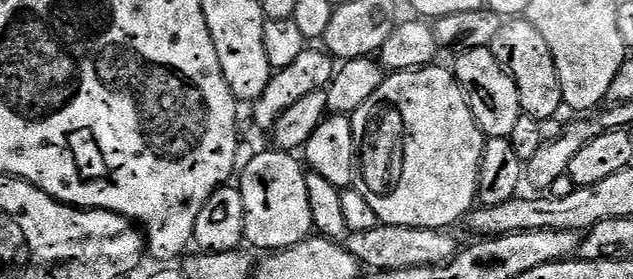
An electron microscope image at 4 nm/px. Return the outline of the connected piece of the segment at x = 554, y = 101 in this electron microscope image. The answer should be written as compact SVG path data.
M508 18L501 23L491 50L510 78L514 78L514 86L518 86L521 113L541 122L551 121L564 99L558 66L554 66L554 54L550 54L550 46L542 33L526 18Z

